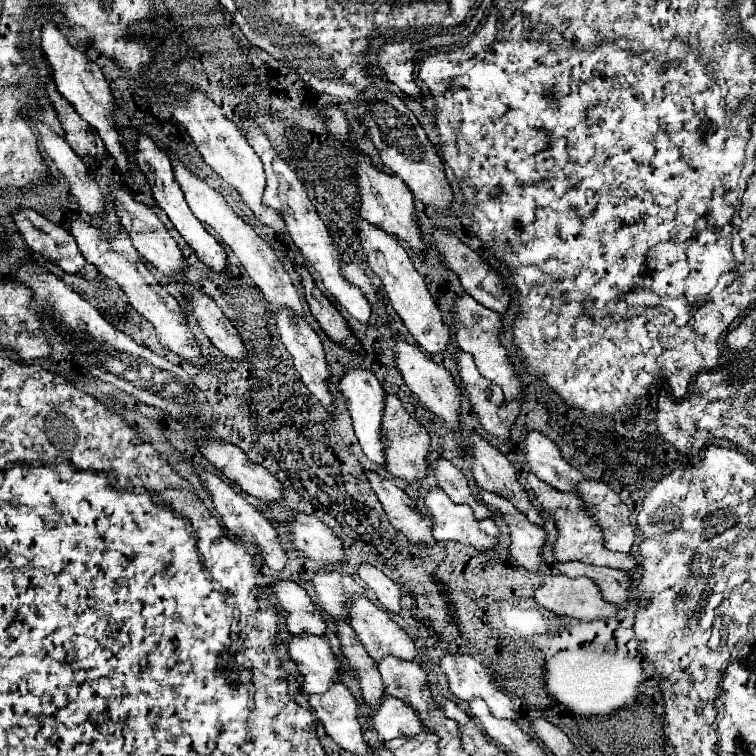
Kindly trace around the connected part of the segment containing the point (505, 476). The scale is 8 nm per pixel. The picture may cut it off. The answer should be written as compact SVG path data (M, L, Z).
M477 432L471 434L471 444L473 444L473 458L475 458L473 462L475 482L483 490L511 500L513 506L519 508L533 524L543 526L545 520L539 516L537 508L531 504L525 488L517 482L517 472L511 466L511 462L487 440L483 440Z

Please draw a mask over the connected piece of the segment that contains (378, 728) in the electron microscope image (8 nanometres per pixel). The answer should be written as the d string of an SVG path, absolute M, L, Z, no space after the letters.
M385 696L381 706L373 710L371 724L379 738L393 740L399 736L415 736L425 732L423 724L419 724L419 716L415 716L415 708L407 708L403 700L395 700L393 696Z

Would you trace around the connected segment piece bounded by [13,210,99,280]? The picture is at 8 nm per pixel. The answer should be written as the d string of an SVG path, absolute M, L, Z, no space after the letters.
M17 210L17 212L13 214L13 220L15 220L19 232L23 234L27 246L29 246L33 252L41 254L45 260L49 260L51 264L59 266L61 270L65 270L65 272L69 272L69 274L83 276L83 278L87 278L87 280L93 280L93 278L99 276L99 270L95 270L93 264L87 264L85 256L79 252L79 248L77 248L77 244L75 244L75 238L73 238L71 232L65 230L63 226L57 226L57 224L49 222L47 218L39 216L35 210Z

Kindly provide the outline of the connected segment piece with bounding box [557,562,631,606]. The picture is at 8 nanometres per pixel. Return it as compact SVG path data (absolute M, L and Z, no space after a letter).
M567 562L567 564L557 564L561 574L569 578L579 578L587 576L595 580L599 586L601 594L605 600L609 600L615 606L627 606L629 602L629 582L631 576L623 570L613 570L613 568L601 568L601 566L591 566L585 562Z

